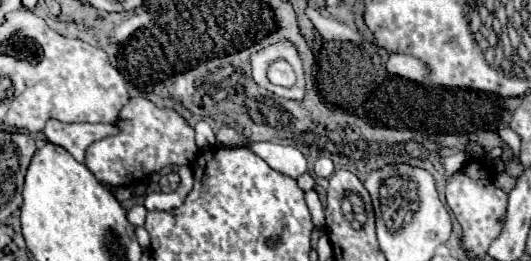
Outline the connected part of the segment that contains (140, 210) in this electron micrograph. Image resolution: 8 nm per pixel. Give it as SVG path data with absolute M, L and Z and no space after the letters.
M134 206L132 210L128 210L128 222L134 226L144 226L148 210L144 206Z

